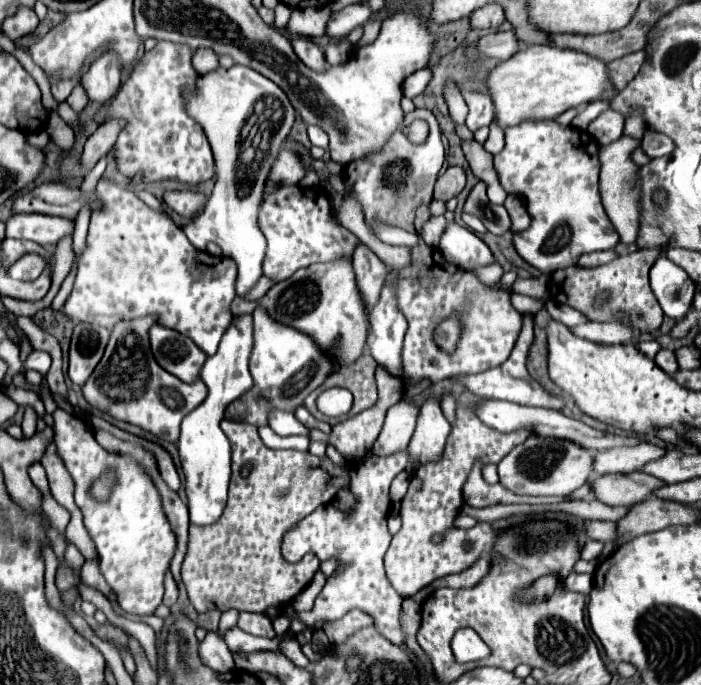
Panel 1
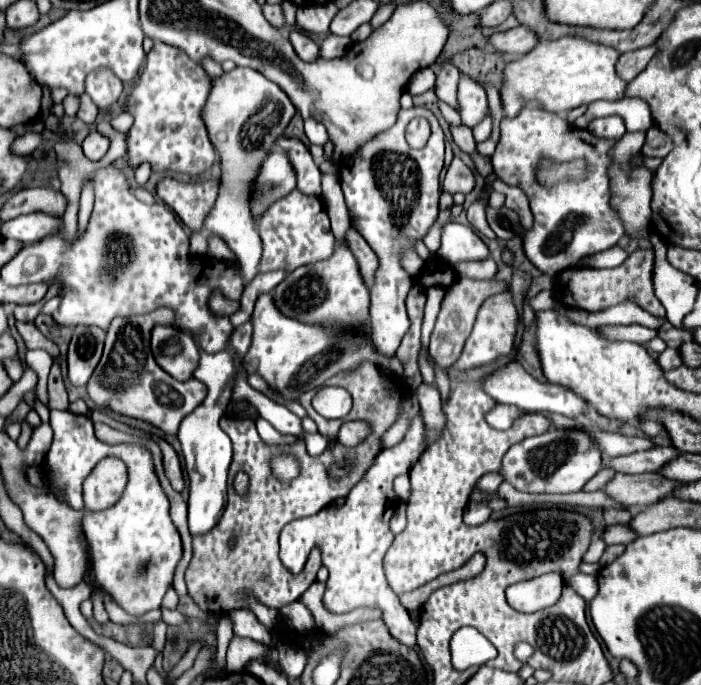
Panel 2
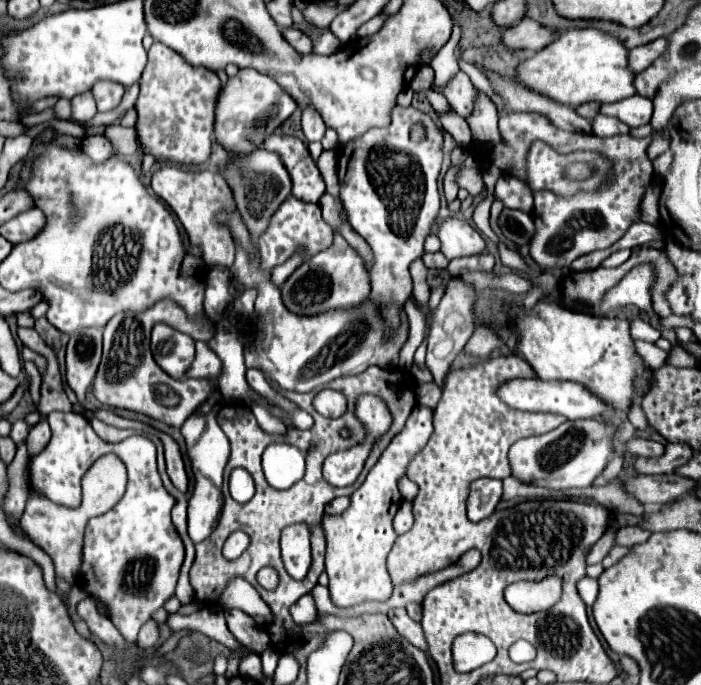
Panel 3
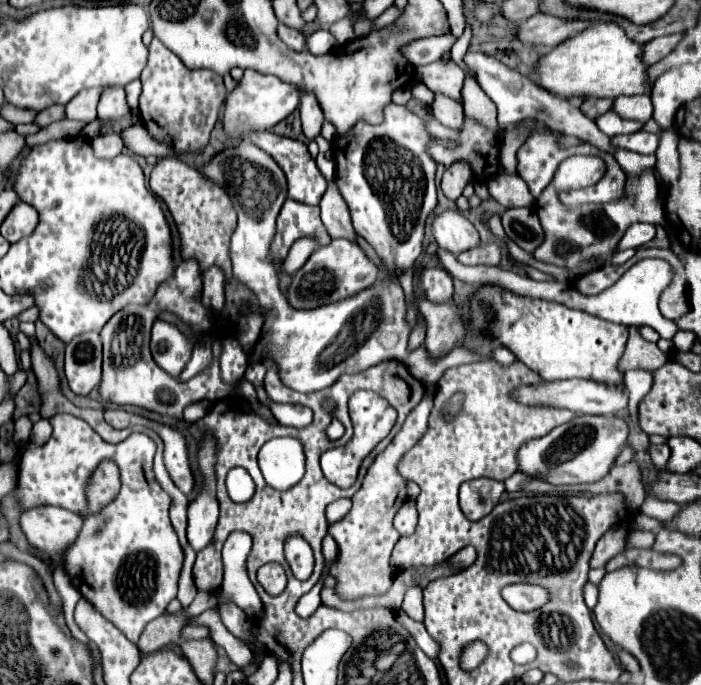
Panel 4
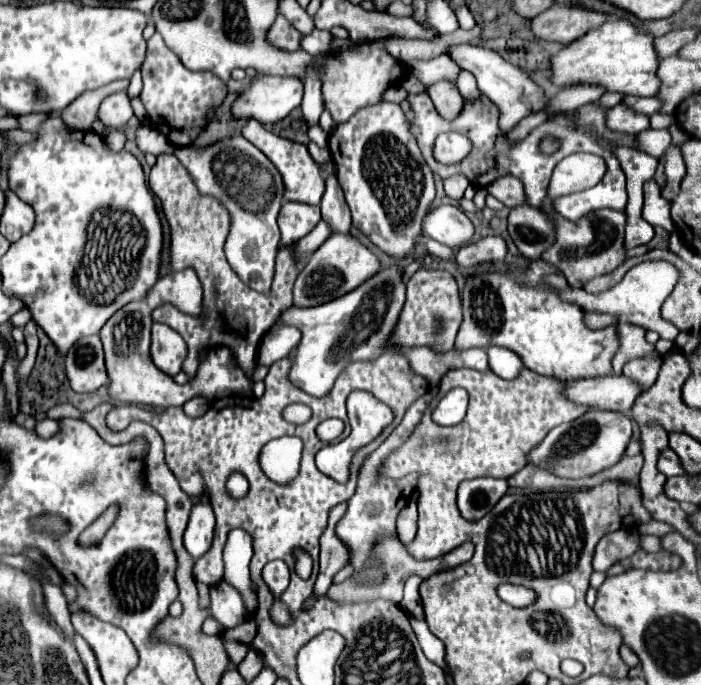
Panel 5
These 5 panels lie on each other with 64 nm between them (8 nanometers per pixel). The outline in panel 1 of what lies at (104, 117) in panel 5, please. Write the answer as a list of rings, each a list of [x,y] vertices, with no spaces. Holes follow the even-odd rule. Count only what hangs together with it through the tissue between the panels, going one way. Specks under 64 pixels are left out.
[[[104,52],[100,58],[94,60],[88,74],[82,78],[82,84],[90,96],[90,100],[98,100],[106,104],[122,82],[120,58],[114,52]]]

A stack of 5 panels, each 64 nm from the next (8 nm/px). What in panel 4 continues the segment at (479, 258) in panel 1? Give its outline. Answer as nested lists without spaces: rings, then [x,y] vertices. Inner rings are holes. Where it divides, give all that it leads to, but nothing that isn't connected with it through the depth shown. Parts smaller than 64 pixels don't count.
[[[446,210],[438,214],[432,230],[438,246],[454,256],[480,246],[480,236],[476,228],[458,210]]]

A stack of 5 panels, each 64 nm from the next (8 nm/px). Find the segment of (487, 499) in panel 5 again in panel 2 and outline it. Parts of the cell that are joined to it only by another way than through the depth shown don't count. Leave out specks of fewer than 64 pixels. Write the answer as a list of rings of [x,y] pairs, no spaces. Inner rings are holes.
[[[488,472],[488,474],[484,474],[484,476],[478,480],[478,486],[480,486],[480,490],[484,490],[484,492],[488,492],[488,494],[496,494],[500,482],[502,482],[502,476],[500,476],[498,472]],[[470,502],[468,504],[468,508],[466,508],[466,512],[464,512],[464,524],[468,524],[468,526],[478,526],[478,524],[482,524],[482,522],[486,522],[488,518],[490,518],[490,514],[492,514],[492,510],[488,508],[488,504],[478,504],[478,502]]]

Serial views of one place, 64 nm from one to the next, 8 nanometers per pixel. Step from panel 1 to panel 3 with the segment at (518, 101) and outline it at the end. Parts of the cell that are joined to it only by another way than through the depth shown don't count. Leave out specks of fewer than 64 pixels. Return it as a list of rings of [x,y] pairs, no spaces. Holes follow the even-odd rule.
[[[584,28],[568,30],[516,66],[516,80],[536,94],[572,108],[586,102],[616,102],[636,94],[628,68],[628,48],[606,32]]]

